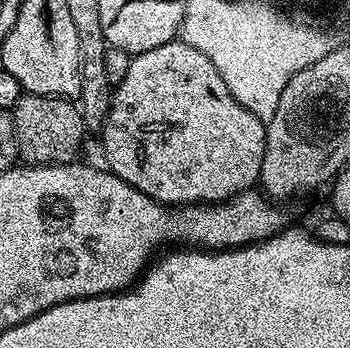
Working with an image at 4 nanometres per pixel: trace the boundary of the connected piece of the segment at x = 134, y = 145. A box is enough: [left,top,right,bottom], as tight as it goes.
[102,40,268,208]

